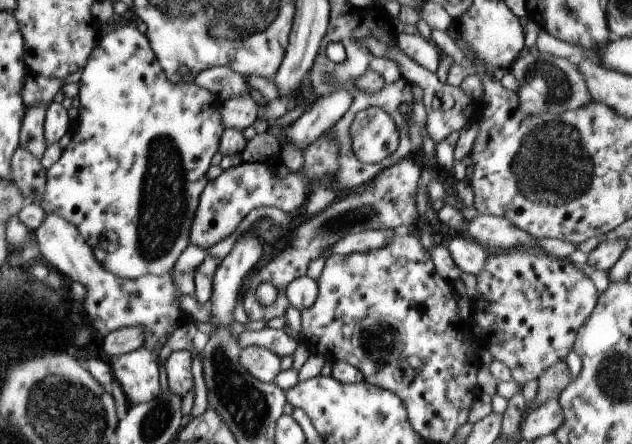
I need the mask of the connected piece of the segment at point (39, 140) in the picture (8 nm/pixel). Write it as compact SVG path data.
M37 104L25 108L19 136L19 146L29 150L34 156L42 158L48 147L44 136L45 114L48 105Z

